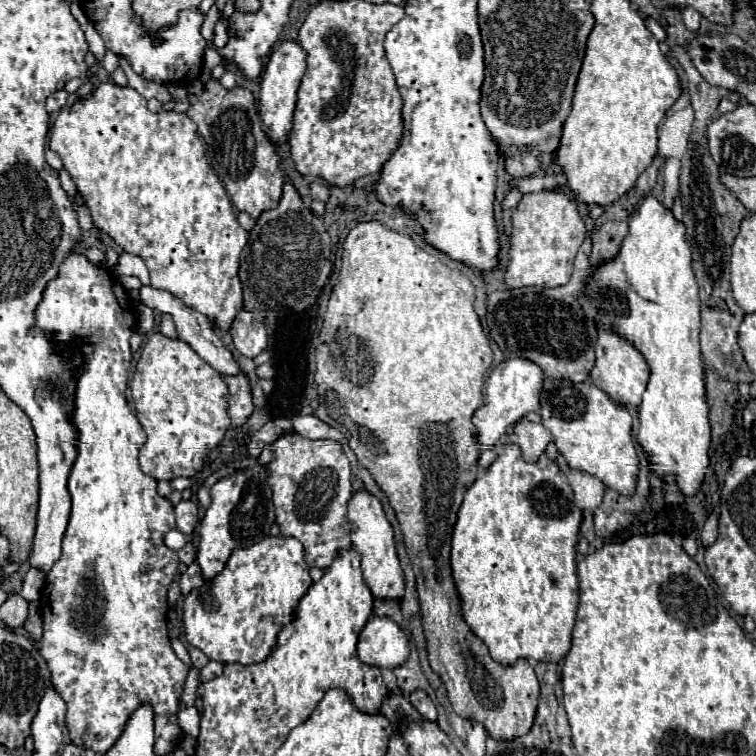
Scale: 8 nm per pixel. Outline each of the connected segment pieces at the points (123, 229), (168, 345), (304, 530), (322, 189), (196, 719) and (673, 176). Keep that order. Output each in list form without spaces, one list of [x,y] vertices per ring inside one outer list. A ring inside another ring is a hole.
[[[102,83],[94,93],[90,93],[84,99],[78,99],[76,103],[72,103],[70,107],[62,107],[58,119],[52,125],[50,131],[50,149],[58,153],[58,157],[64,163],[64,169],[70,173],[72,181],[78,187],[78,193],[84,199],[84,205],[94,221],[94,225],[106,233],[110,239],[114,239],[114,243],[118,247],[122,247],[124,253],[132,253],[138,255],[148,271],[150,271],[150,285],[154,289],[164,289],[170,291],[172,295],[176,295],[180,301],[188,305],[190,309],[208,315],[208,319],[214,319],[216,327],[222,331],[228,331],[234,319],[234,313],[238,313],[238,309],[242,309],[242,283],[238,279],[238,267],[240,267],[240,251],[244,249],[248,235],[244,239],[244,229],[238,225],[236,217],[234,217],[234,209],[232,203],[224,191],[224,185],[220,183],[220,179],[216,177],[216,173],[210,169],[206,157],[204,157],[204,145],[196,133],[196,125],[194,121],[190,121],[184,113],[174,113],[174,111],[160,111],[160,113],[150,113],[150,109],[146,107],[146,99],[132,87],[118,87],[114,83]]]
[[[153,332],[136,363],[130,387],[138,421],[148,435],[138,457],[140,469],[156,481],[192,477],[230,425],[228,385],[222,375],[202,361],[186,341]]]
[[[284,433],[280,435],[274,443],[270,443],[270,449],[274,453],[274,459],[268,463],[268,485],[272,489],[272,501],[274,501],[274,507],[276,507],[276,523],[280,525],[280,535],[282,537],[296,537],[302,545],[304,545],[304,559],[310,567],[320,567],[320,569],[326,569],[334,557],[336,557],[336,551],[338,549],[348,549],[352,543],[350,543],[350,525],[346,521],[346,503],[350,499],[350,493],[352,493],[352,471],[350,471],[350,461],[346,459],[342,447],[338,441],[332,441],[332,439],[308,439],[308,437],[302,437],[298,433]]]
[[[314,181],[310,185],[310,197],[312,199],[318,199],[318,201],[328,201],[330,199],[330,187],[326,183],[320,183],[320,181]]]
[[[184,707],[178,711],[178,727],[184,731],[184,733],[190,733],[192,737],[198,735],[198,729],[200,729],[200,715],[196,711],[196,707]]]
[[[666,159],[664,167],[664,205],[672,207],[674,197],[678,195],[678,173],[680,173],[680,159]]]

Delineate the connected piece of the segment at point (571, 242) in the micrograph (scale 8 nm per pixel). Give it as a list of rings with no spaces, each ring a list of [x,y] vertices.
[[[544,189],[522,195],[512,215],[512,235],[508,251],[508,267],[504,283],[508,289],[516,287],[562,287],[570,281],[576,253],[586,237],[586,225],[580,217],[578,203],[566,191]]]

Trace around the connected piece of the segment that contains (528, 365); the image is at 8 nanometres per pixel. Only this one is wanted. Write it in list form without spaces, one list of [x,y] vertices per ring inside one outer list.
[[[522,357],[504,359],[500,365],[494,367],[494,371],[490,373],[490,377],[486,381],[486,395],[484,395],[486,403],[472,417],[472,423],[478,429],[478,443],[482,447],[496,445],[498,439],[506,433],[508,425],[526,417],[530,411],[540,409],[542,379],[544,379],[542,369],[536,363],[522,359]]]

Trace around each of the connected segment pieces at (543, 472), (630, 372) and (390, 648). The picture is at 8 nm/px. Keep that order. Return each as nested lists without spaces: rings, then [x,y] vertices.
[[[504,445],[498,459],[478,475],[478,479],[468,487],[464,501],[458,511],[458,521],[454,525],[452,533],[452,575],[456,581],[456,589],[462,599],[462,611],[464,619],[470,625],[470,629],[486,643],[490,655],[494,661],[502,665],[510,665],[516,659],[536,659],[536,661],[562,661],[564,655],[570,649],[570,637],[572,637],[572,627],[576,619],[576,609],[578,609],[578,575],[576,575],[576,543],[580,537],[580,525],[584,521],[582,509],[574,503],[574,493],[568,483],[568,477],[558,469],[558,465],[548,459],[546,455],[540,455],[536,463],[526,463],[522,459],[522,453],[518,445]]]
[[[600,331],[598,335],[598,345],[596,345],[596,365],[590,373],[590,379],[596,387],[600,387],[602,391],[606,391],[610,395],[612,401],[618,401],[622,405],[640,405],[642,393],[646,391],[648,385],[648,363],[644,361],[642,353],[636,351],[628,341],[624,341],[622,337],[610,333],[610,331]]]
[[[372,615],[358,639],[358,657],[380,669],[400,667],[410,655],[410,645],[402,629],[390,617]]]

